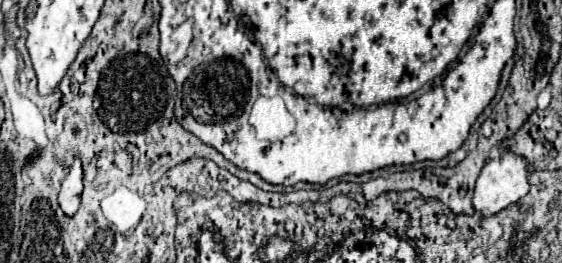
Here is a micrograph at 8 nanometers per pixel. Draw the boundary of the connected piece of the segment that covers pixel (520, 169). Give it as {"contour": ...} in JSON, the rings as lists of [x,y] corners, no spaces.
{"contour":[[[508,150],[482,168],[474,190],[474,210],[478,216],[490,218],[524,198],[528,188],[526,160]]]}

